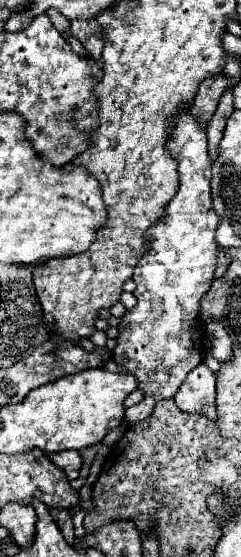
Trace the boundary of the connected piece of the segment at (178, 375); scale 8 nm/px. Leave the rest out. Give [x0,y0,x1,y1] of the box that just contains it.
[113,105,217,423]

